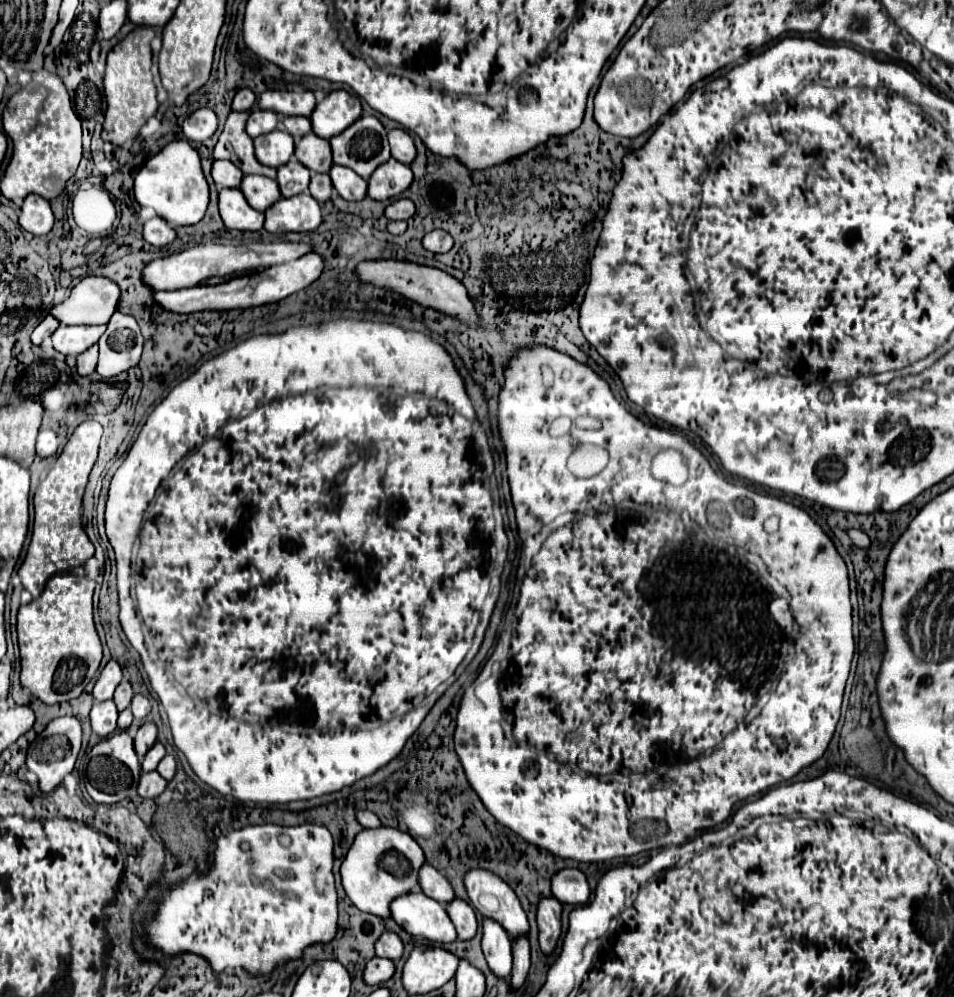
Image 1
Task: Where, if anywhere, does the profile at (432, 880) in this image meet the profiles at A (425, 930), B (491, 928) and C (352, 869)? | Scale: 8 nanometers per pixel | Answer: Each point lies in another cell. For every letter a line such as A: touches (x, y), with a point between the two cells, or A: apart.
A: touches (432, 898)
B: apart
C: touches (418, 876)

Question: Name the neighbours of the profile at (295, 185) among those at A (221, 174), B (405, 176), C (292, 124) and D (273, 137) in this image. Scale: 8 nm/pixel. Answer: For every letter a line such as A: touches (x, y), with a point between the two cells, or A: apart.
A: apart
B: apart
C: apart
D: touches (285, 163)

